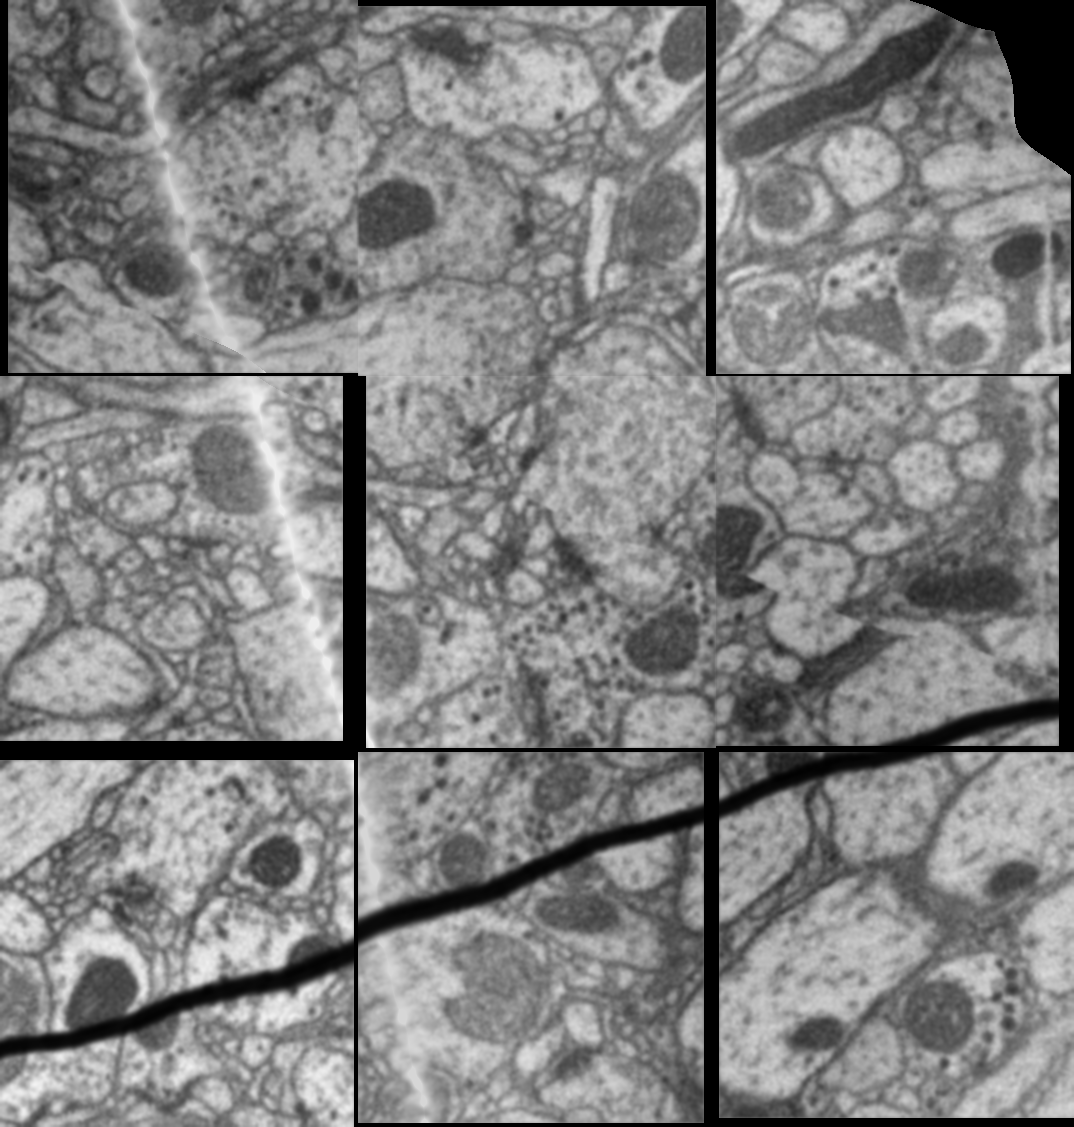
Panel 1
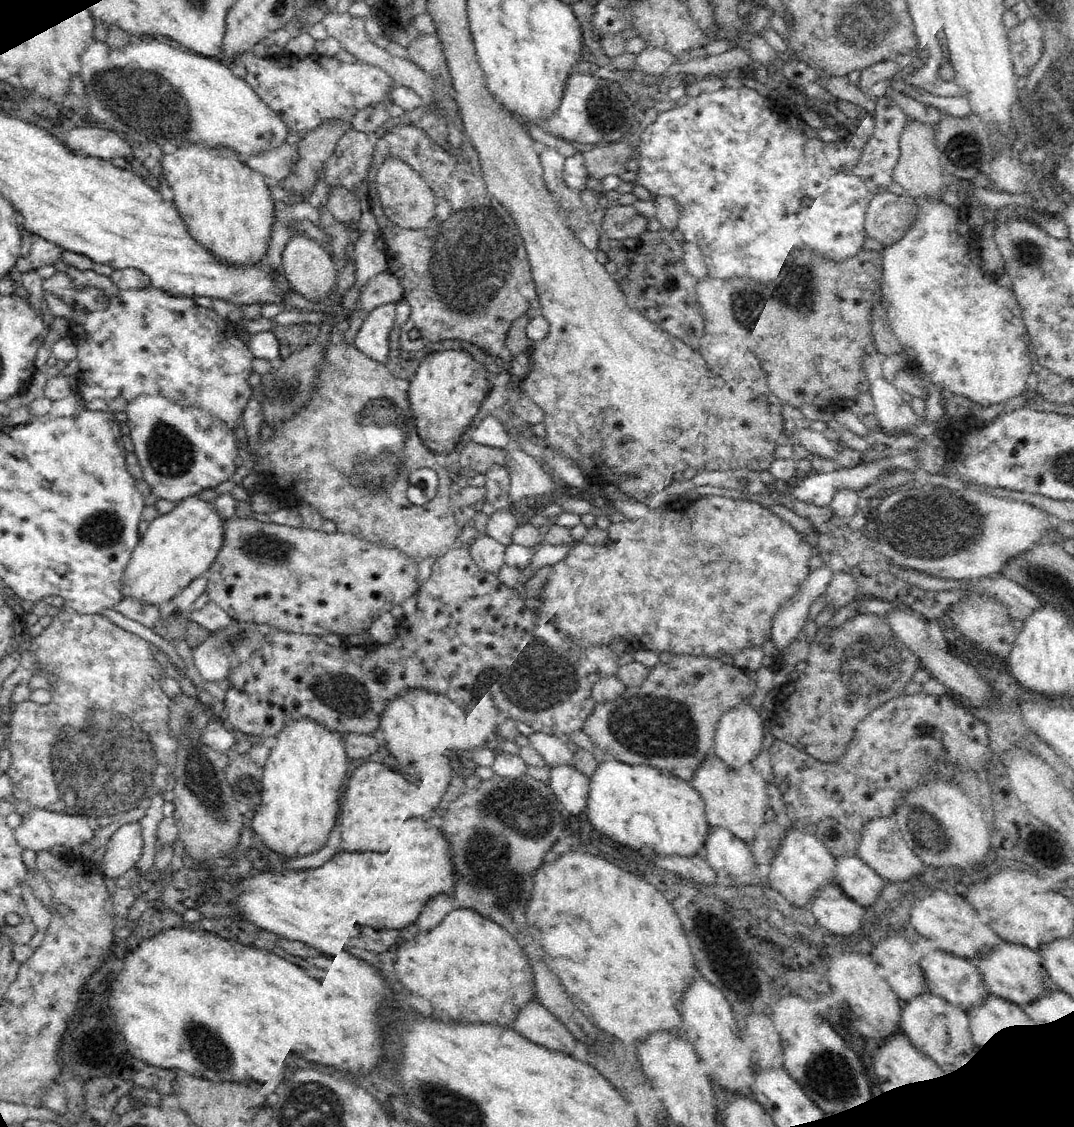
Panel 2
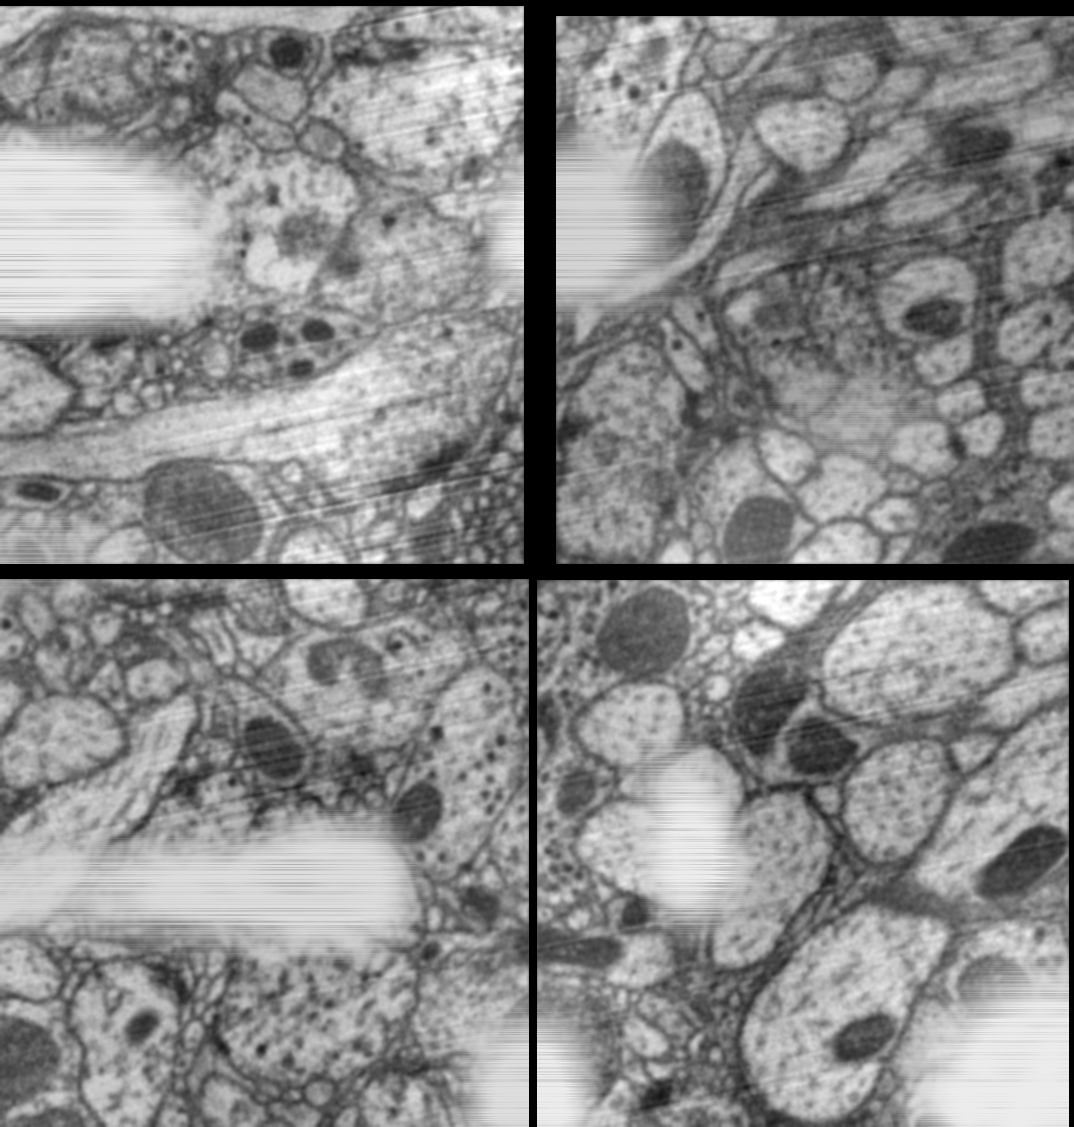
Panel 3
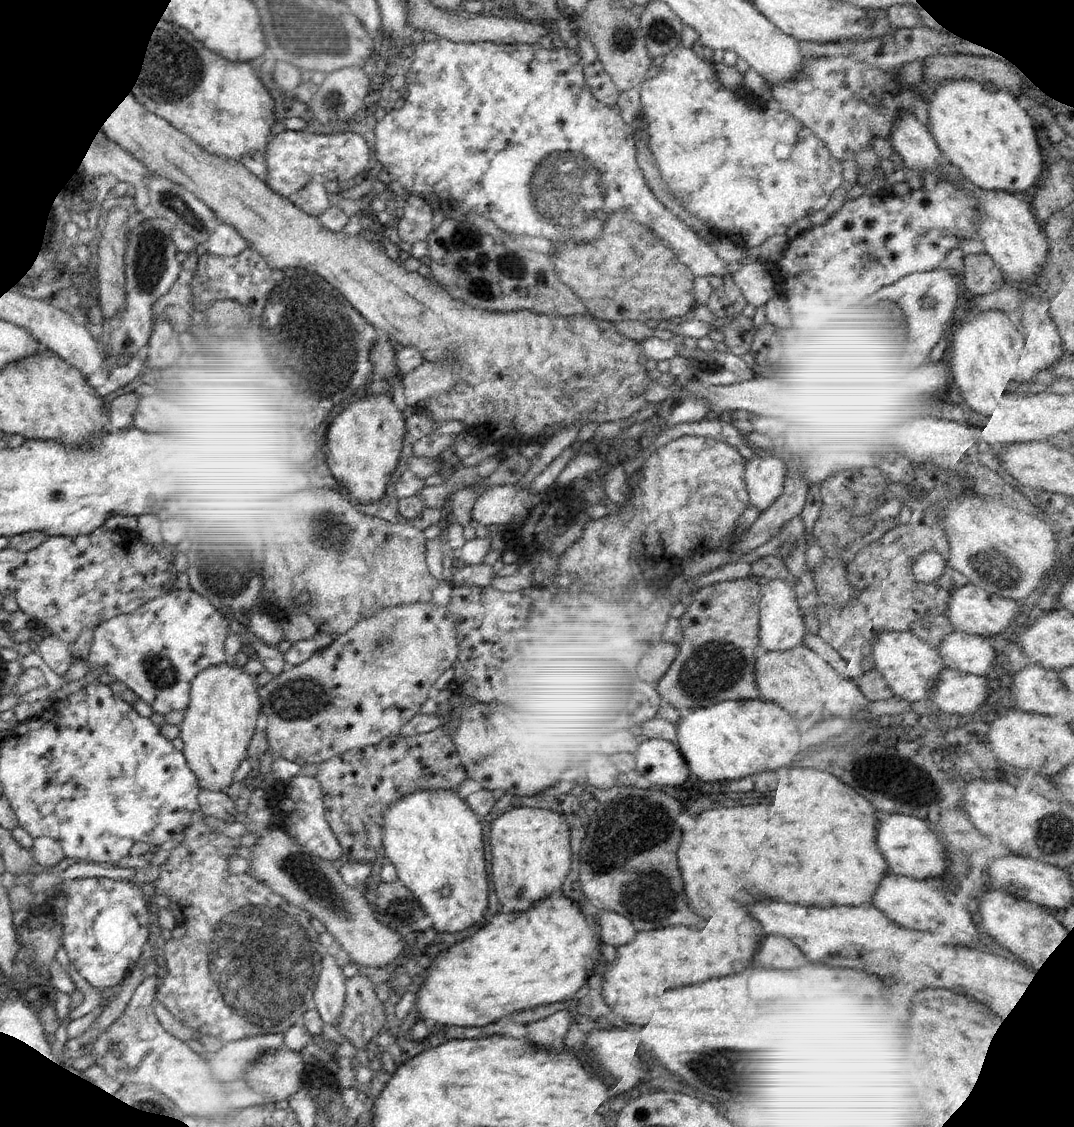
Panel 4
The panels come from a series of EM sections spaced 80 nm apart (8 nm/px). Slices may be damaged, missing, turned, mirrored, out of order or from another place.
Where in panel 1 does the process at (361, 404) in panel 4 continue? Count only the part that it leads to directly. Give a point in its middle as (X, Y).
(336, 543)

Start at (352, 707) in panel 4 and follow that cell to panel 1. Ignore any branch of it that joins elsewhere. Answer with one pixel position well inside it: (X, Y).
(430, 782)

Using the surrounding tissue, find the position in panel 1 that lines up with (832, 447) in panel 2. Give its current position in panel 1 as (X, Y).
(555, 256)

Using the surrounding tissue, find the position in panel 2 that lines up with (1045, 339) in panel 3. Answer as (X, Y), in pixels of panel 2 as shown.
(935, 931)

